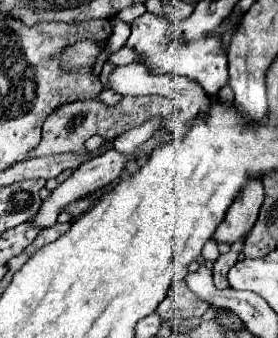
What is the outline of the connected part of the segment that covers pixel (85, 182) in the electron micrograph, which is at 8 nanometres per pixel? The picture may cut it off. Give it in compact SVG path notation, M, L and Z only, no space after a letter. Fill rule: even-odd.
M108 150L108 152L102 154L102 156L90 158L90 160L84 162L80 168L76 168L68 180L64 180L56 190L50 192L50 196L42 202L38 214L30 220L30 224L36 226L36 228L42 228L42 230L54 226L58 214L60 214L60 212L62 212L70 202L76 202L76 200L80 200L80 198L86 198L88 194L94 194L96 190L106 188L106 186L110 186L112 182L116 182L116 180L120 178L122 170L124 170L126 160L128 160L128 158L126 158L124 154L120 154L120 152L116 152L116 150Z

